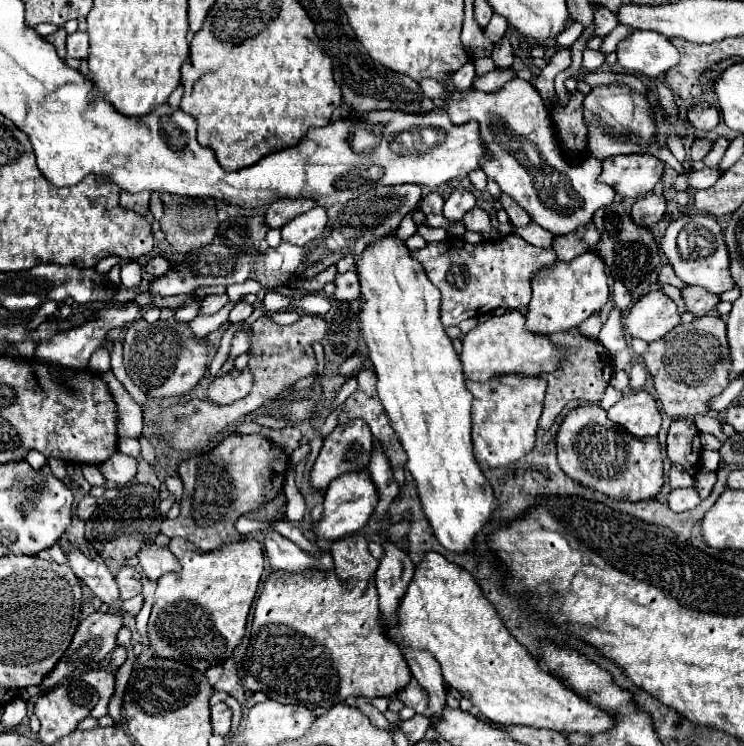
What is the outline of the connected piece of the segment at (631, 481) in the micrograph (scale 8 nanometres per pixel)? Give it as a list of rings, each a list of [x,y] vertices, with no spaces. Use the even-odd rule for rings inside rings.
[[[597,404],[579,406],[565,416],[557,432],[557,456],[569,478],[611,500],[649,500],[663,486],[663,460],[657,438],[635,438],[613,424]]]

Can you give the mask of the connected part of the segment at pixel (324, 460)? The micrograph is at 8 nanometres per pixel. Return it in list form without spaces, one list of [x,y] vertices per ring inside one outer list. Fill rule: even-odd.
[[[353,420],[347,426],[337,426],[323,442],[323,448],[317,456],[317,462],[311,470],[311,486],[315,490],[325,490],[331,480],[349,472],[363,472],[373,454],[373,434],[363,420]]]

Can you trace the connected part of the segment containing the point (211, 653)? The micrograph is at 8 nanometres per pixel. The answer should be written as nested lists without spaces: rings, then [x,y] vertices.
[[[173,538],[169,550],[181,562],[181,570],[167,572],[157,580],[147,644],[155,658],[183,662],[207,672],[211,666],[223,664],[245,634],[247,614],[263,574],[263,546],[247,538],[213,552],[201,552],[187,540]]]

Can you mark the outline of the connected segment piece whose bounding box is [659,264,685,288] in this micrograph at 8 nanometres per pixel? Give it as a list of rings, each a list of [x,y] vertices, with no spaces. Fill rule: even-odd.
[[[665,264],[665,266],[661,268],[661,272],[659,272],[659,282],[671,284],[671,286],[677,286],[677,288],[683,288],[683,286],[685,286],[685,284],[675,276],[675,272],[673,272],[673,268],[671,268],[669,264]]]

